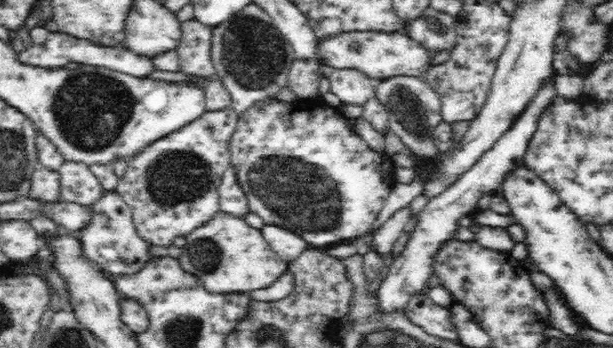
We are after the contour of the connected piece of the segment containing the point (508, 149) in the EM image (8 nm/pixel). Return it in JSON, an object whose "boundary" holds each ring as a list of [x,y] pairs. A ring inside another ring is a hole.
{"boundary":[[[549,81],[548,87],[536,95],[528,109],[513,124],[512,129],[505,133],[501,139],[498,139],[491,149],[481,155],[477,159],[477,163],[473,163],[467,171],[457,175],[457,179],[453,183],[449,183],[447,187],[443,187],[437,195],[428,198],[426,205],[419,213],[419,219],[412,231],[412,236],[405,245],[405,251],[393,261],[391,270],[379,285],[379,291],[375,293],[375,310],[379,311],[381,315],[390,316],[392,313],[403,311],[409,299],[414,294],[420,294],[427,286],[427,280],[433,274],[430,268],[430,257],[431,253],[435,251],[434,248],[443,239],[452,238],[452,234],[460,227],[455,222],[457,217],[471,216],[471,213],[478,209],[477,201],[480,197],[483,197],[487,192],[498,190],[497,185],[501,183],[501,175],[505,175],[507,168],[513,167],[514,162],[523,162],[521,160],[523,153],[525,153],[525,141],[535,131],[537,113],[541,111],[541,107],[545,107],[545,103],[555,93],[555,88]]]}

